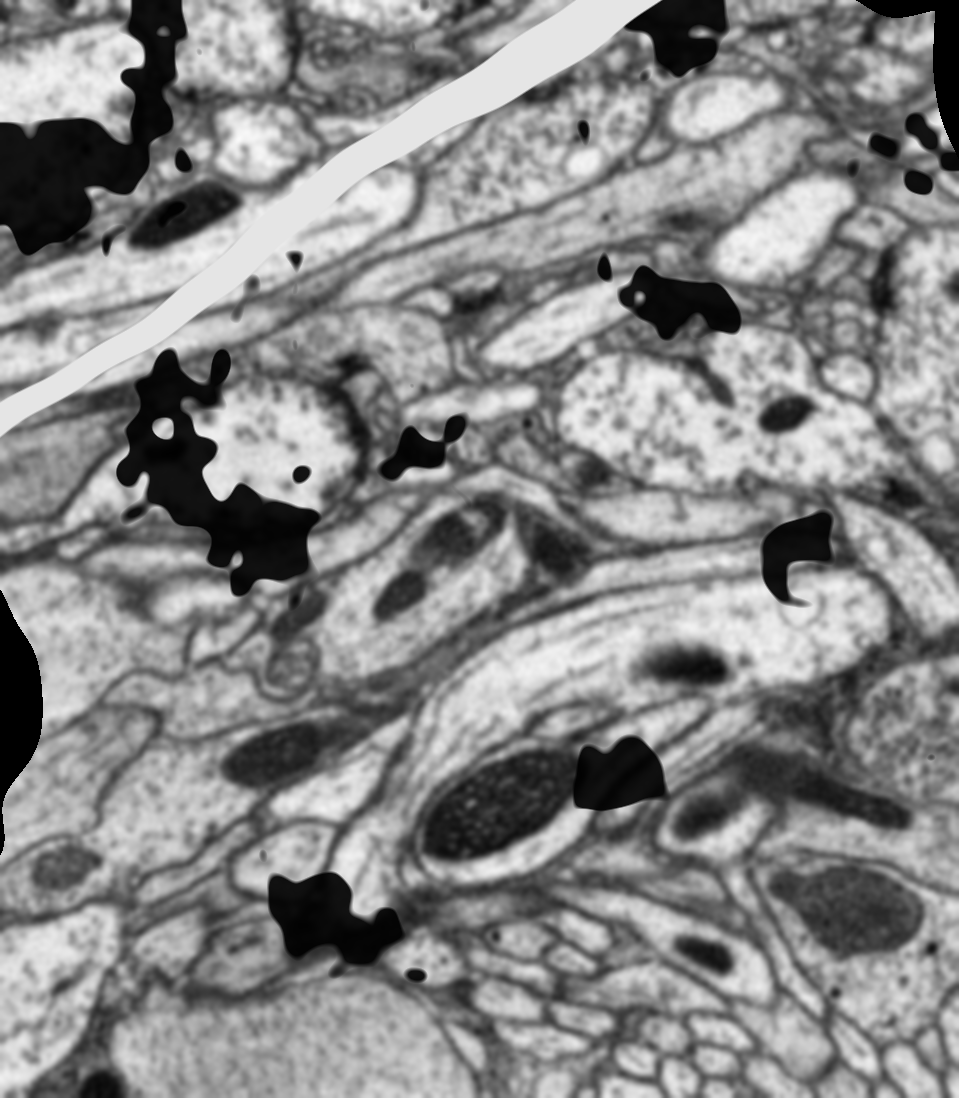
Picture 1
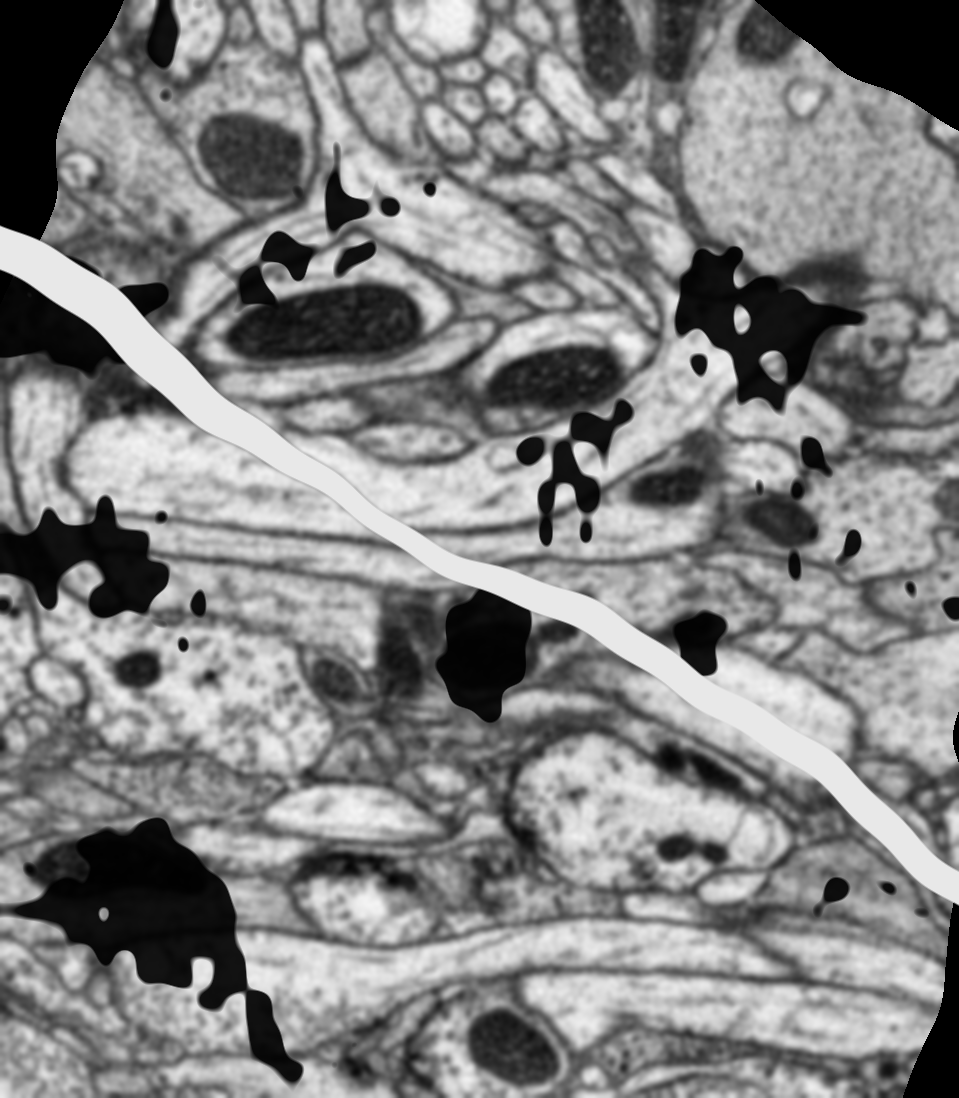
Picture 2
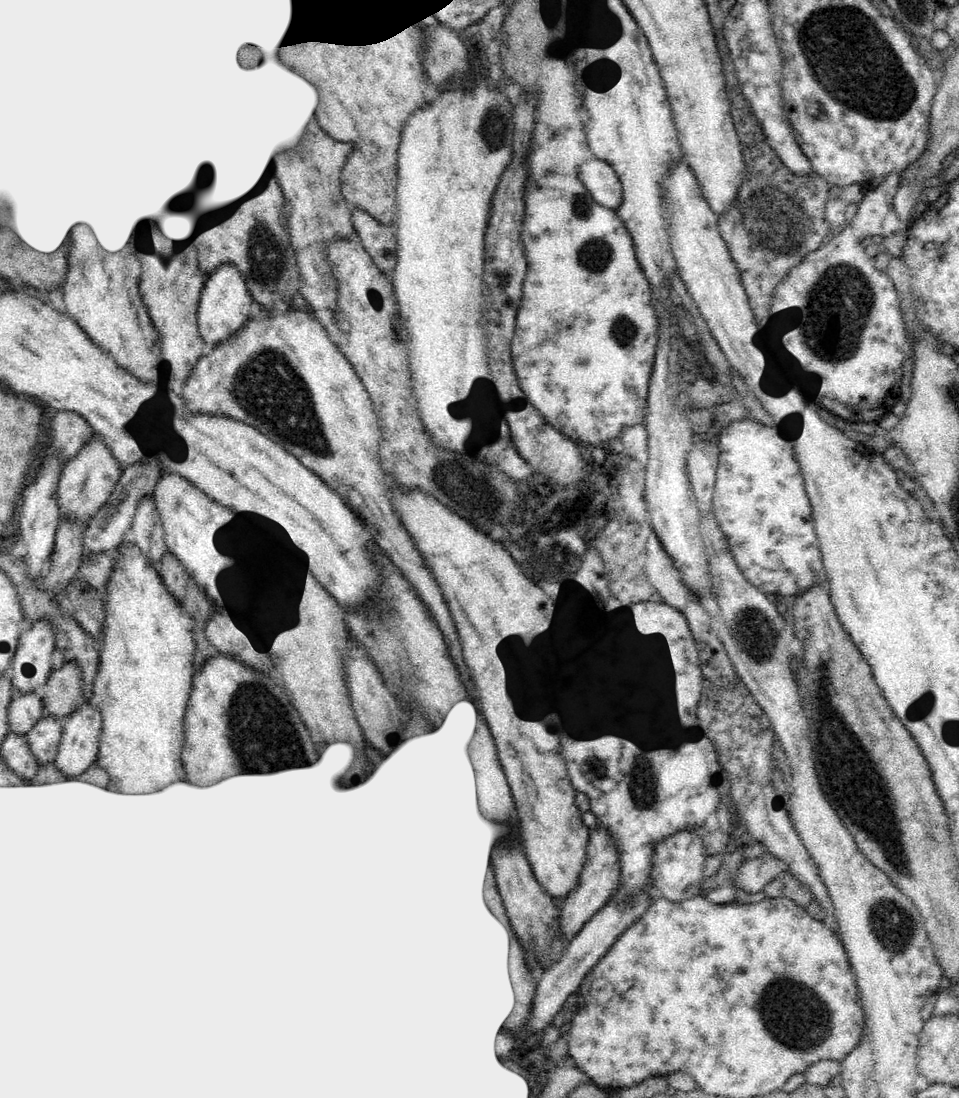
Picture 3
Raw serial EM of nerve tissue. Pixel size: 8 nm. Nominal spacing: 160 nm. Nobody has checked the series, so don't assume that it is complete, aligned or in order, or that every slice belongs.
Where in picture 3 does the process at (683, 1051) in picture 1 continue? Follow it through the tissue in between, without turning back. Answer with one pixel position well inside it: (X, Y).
(64, 687)

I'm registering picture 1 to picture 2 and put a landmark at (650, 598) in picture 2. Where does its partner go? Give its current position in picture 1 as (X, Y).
(323, 646)

